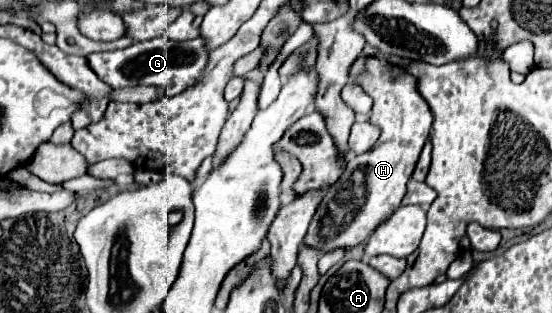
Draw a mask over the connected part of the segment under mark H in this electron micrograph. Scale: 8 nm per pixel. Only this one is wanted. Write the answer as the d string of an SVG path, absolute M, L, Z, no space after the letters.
M361 56L351 68L351 78L373 98L371 122L381 128L381 136L369 152L353 156L347 162L343 176L319 202L303 244L319 250L321 254L337 248L351 250L365 242L385 220L389 220L407 192L407 180L415 170L433 122L429 106L421 100L421 96L417 96L413 76L405 76L401 68L381 58Z

